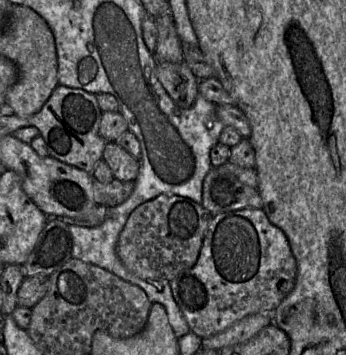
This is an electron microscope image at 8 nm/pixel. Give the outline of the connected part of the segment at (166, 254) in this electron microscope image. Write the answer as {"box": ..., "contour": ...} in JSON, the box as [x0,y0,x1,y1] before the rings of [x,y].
{"box":[116,194,213,281],"contour":[[[161,194],[136,207],[120,232],[116,254],[133,275],[148,281],[171,281],[198,260],[213,214],[201,203],[174,194]]]}

